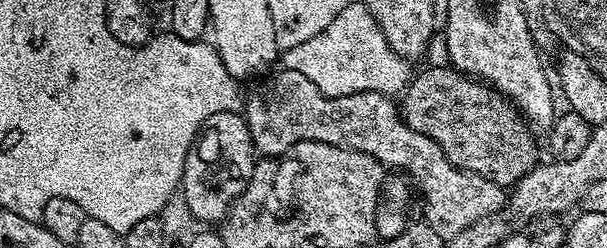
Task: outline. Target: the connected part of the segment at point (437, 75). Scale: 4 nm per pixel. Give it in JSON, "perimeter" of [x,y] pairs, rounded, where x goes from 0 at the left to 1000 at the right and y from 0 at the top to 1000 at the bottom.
{"perimeter":[[[748,270],[735,274],[685,290],[672,323],[671,355],[661,379],[664,488],[680,528],[713,560],[720,593],[727,593],[740,657],[746,657],[755,681],[784,698],[830,754],[848,750],[868,694],[890,661],[888,601],[881,589],[883,540],[862,484],[855,444],[827,375],[784,315],[758,294]]]}

